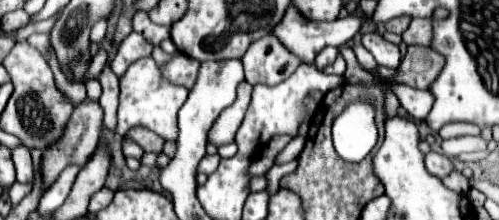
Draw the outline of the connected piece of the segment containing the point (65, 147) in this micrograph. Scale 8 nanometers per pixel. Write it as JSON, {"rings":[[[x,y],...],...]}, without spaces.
{"rings":[[[86,99],[84,103],[80,105],[74,105],[72,109],[72,115],[66,123],[66,131],[62,133],[62,139],[58,139],[58,143],[54,143],[54,147],[48,147],[44,151],[44,159],[42,159],[42,175],[44,175],[44,189],[50,187],[50,183],[60,175],[60,171],[72,163],[78,163],[78,165],[84,165],[96,151],[96,145],[98,145],[98,139],[100,139],[100,133],[102,133],[102,123],[104,119],[104,111],[100,107],[100,103],[94,103],[90,99]]]}

